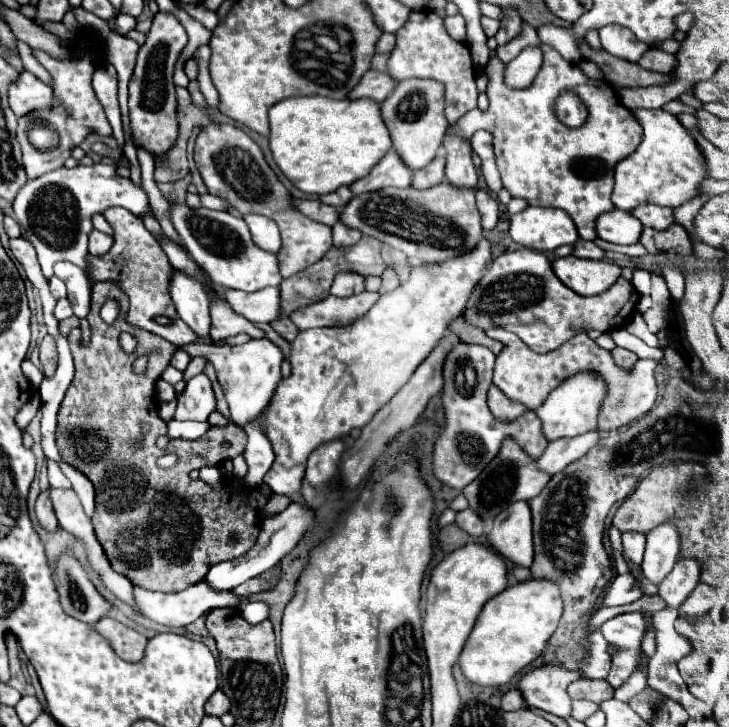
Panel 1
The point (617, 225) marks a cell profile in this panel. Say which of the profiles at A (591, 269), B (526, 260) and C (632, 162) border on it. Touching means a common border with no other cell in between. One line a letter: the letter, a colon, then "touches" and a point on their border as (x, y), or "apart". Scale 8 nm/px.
A: apart
B: apart
C: touches (623, 209)

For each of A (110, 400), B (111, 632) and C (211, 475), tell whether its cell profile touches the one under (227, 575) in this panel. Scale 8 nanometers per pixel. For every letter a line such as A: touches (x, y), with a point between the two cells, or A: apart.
A: touches (239, 555)
B: apart
C: apart

